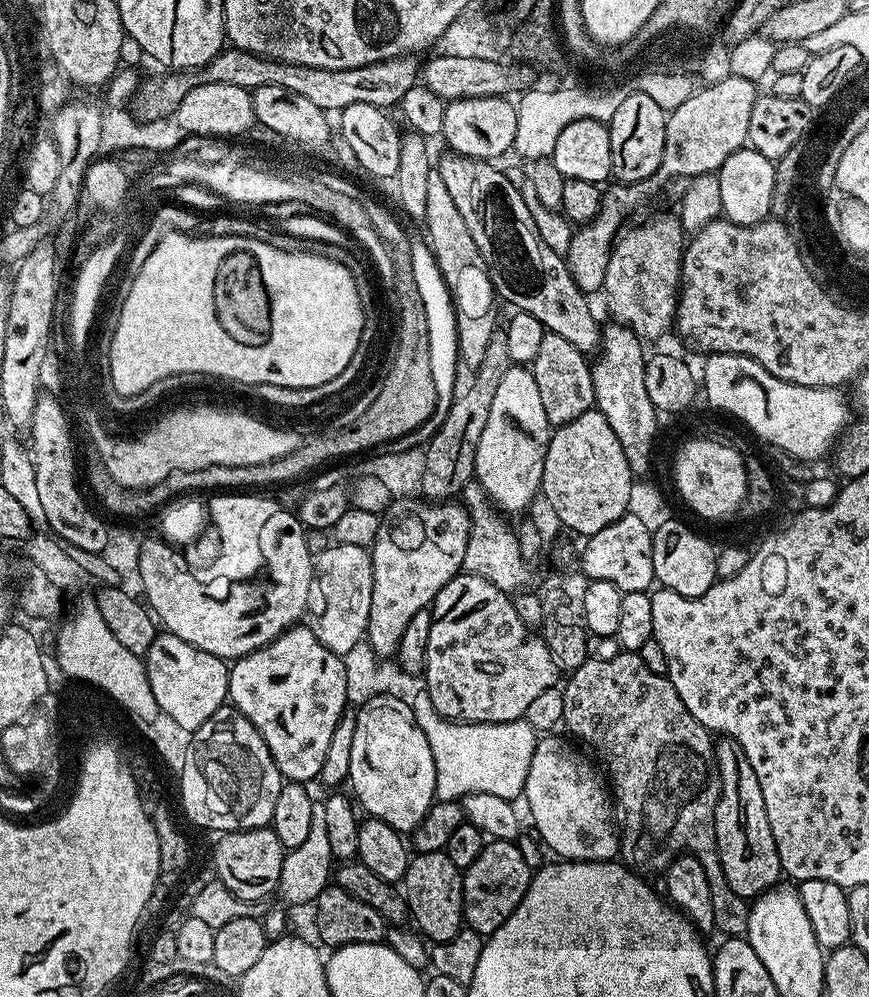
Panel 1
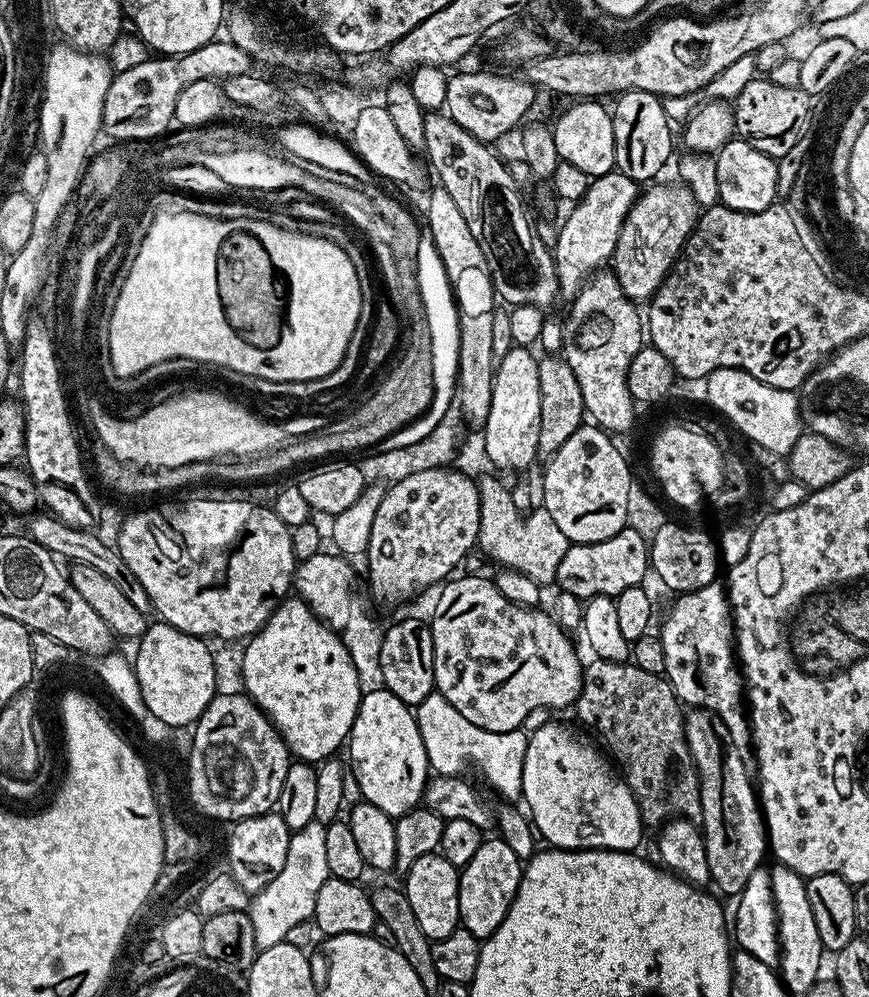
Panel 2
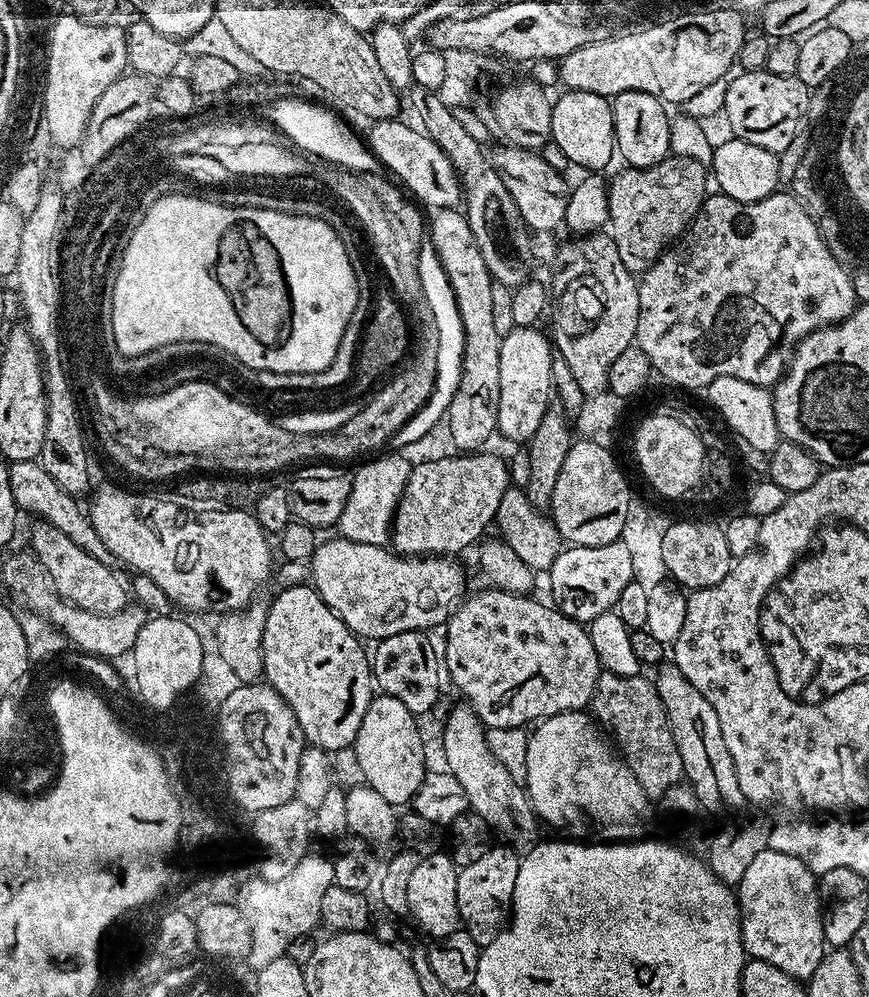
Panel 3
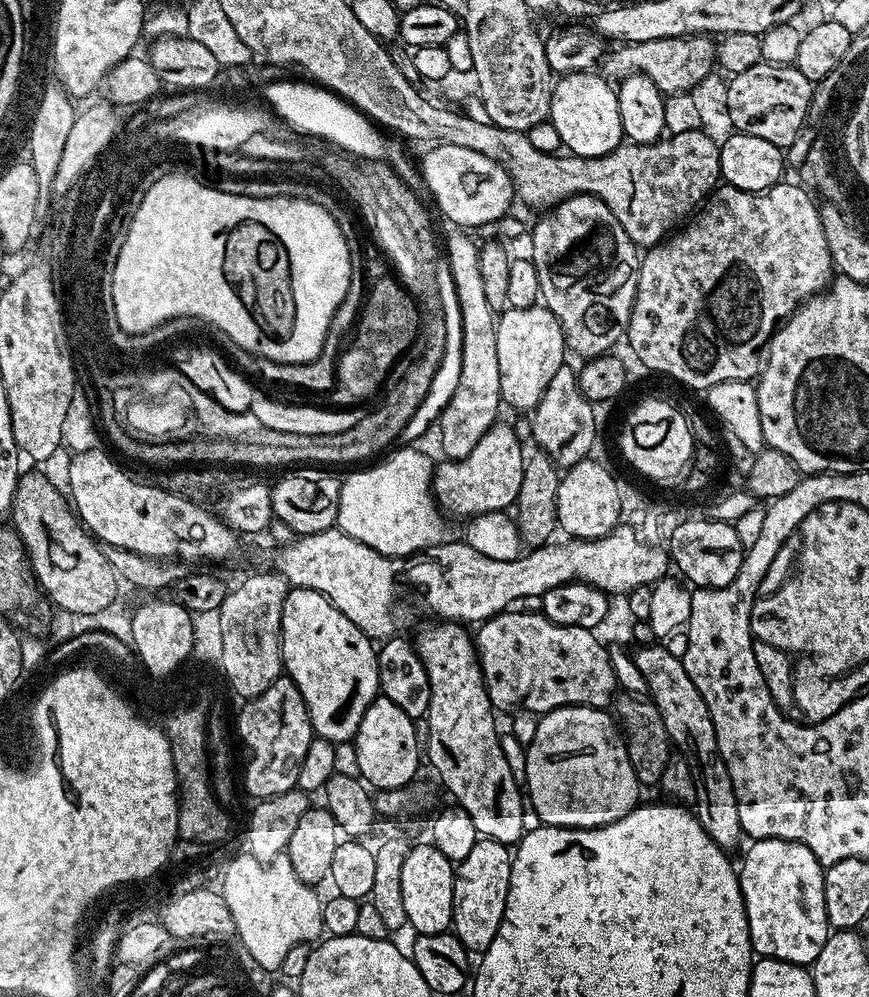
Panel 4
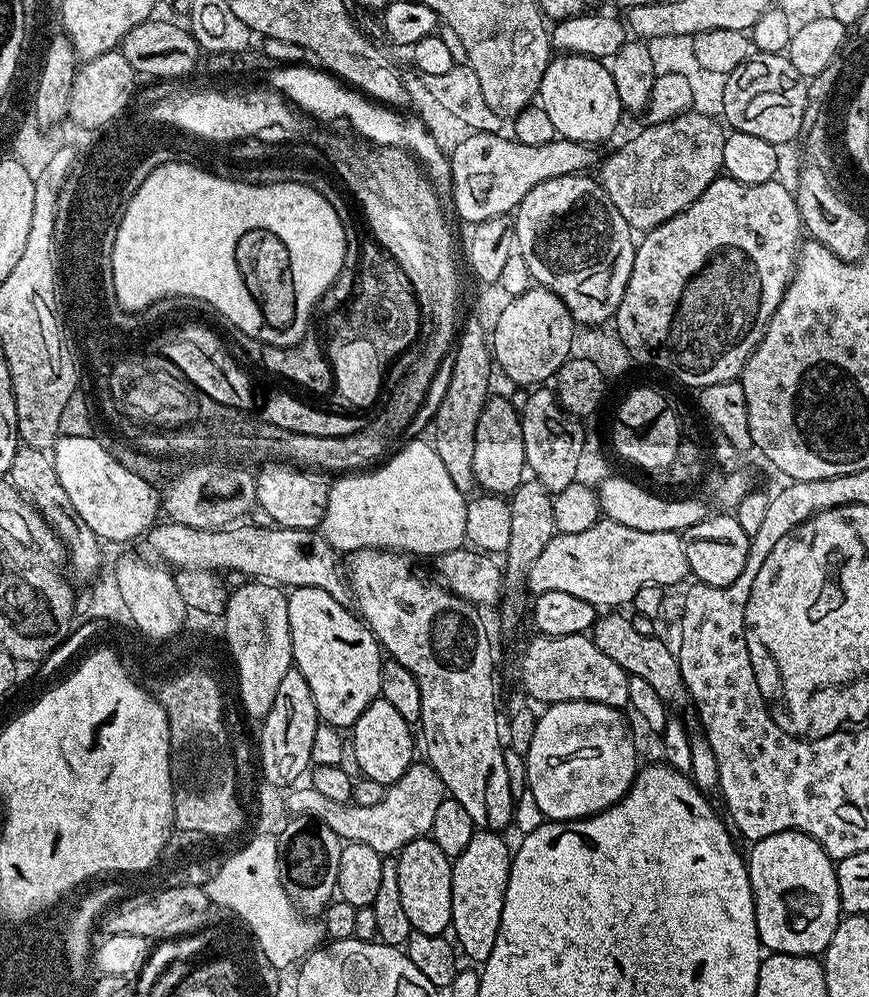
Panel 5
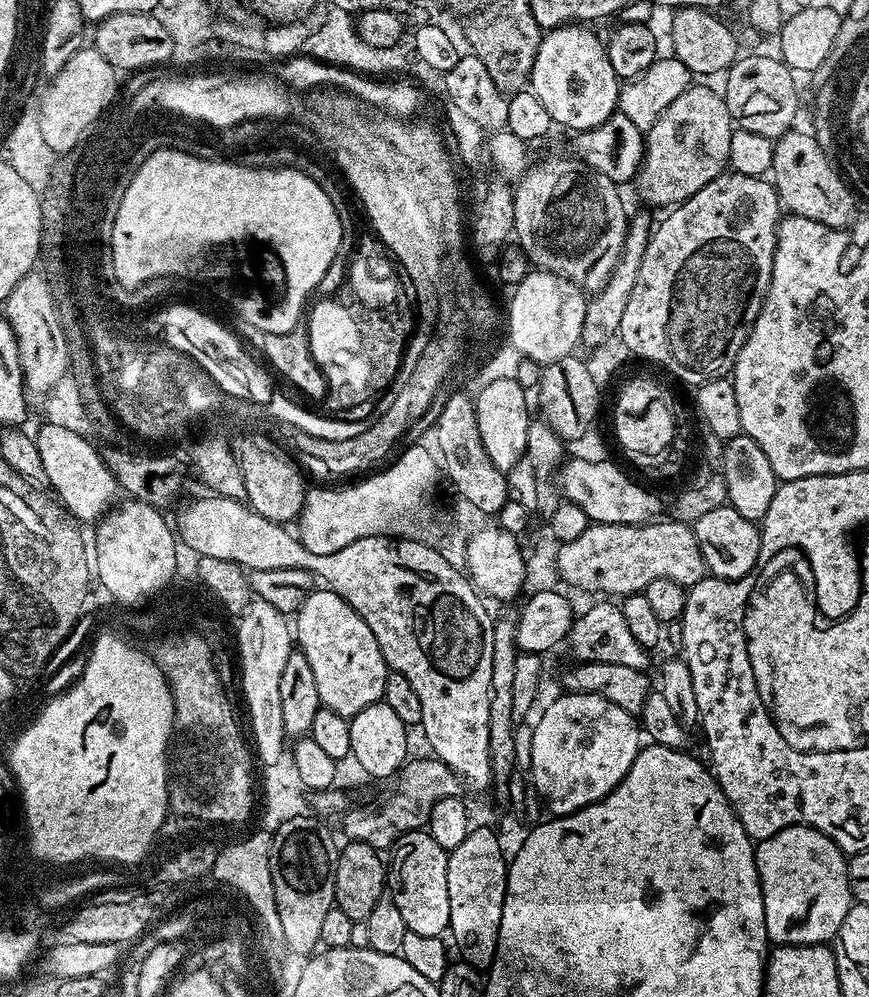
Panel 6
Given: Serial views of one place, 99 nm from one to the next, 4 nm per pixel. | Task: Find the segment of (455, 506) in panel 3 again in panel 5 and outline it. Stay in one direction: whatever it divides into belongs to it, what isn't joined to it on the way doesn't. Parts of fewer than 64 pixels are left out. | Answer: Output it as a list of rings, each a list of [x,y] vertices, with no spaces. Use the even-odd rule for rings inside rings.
[[[489,395],[478,418],[474,438],[474,478],[488,494],[511,494],[526,479],[520,412],[517,405],[512,405],[504,396]]]

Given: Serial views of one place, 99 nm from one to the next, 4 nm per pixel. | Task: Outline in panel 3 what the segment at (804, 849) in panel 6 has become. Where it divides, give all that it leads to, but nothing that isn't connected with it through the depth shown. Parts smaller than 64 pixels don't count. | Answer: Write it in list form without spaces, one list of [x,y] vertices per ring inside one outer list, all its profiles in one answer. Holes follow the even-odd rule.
[[[767,846],[761,847],[760,852],[754,854],[754,862],[750,862],[746,874],[742,874],[738,885],[738,903],[740,933],[744,939],[745,953],[753,960],[770,962],[770,966],[778,966],[778,970],[790,974],[796,980],[808,981],[814,970],[818,970],[818,962],[822,962],[826,951],[820,917],[818,880],[812,871],[790,854],[782,854]]]

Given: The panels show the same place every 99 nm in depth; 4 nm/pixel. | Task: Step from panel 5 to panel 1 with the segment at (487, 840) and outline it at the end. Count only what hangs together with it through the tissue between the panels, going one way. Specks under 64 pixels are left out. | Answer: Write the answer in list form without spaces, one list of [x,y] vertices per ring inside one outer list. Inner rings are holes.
[[[493,839],[485,843],[482,854],[474,858],[470,867],[463,869],[464,877],[464,919],[467,927],[472,928],[478,935],[489,937],[498,930],[514,914],[518,902],[528,889],[534,872],[526,866],[526,858],[522,858],[519,843],[511,840]]]

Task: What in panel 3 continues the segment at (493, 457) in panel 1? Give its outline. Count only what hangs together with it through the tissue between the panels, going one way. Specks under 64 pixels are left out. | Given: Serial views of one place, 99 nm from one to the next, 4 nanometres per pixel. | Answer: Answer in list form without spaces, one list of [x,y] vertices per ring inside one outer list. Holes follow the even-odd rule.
[[[539,327],[512,328],[510,334],[501,339],[502,358],[498,358],[498,422],[499,435],[508,440],[527,442],[538,430],[538,422],[550,406],[554,396],[551,378],[551,352],[553,347],[547,335],[540,333]]]

